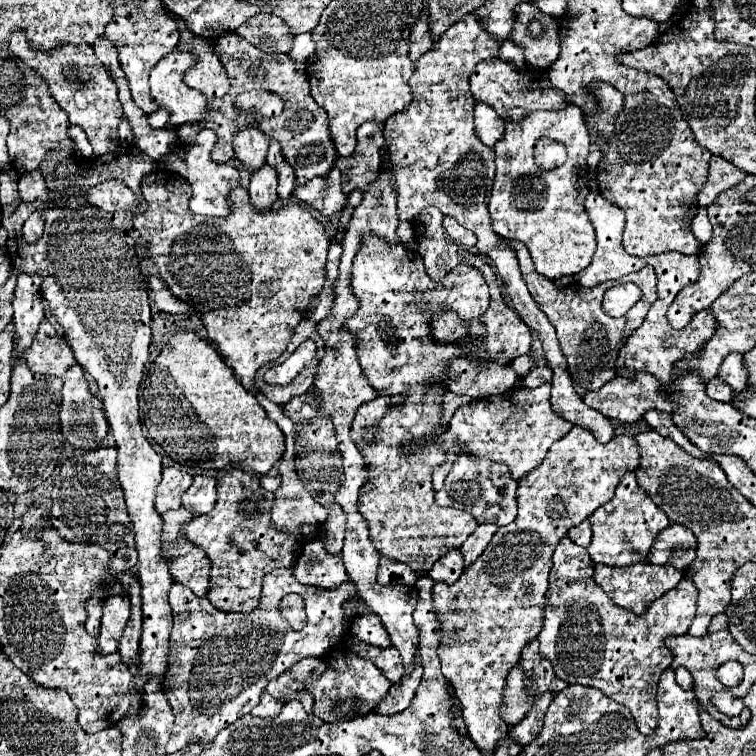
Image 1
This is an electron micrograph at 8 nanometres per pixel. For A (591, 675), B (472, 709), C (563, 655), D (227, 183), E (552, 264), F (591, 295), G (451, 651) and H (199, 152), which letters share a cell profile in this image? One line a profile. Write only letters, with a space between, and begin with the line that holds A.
A C
B G
D H
E
F

